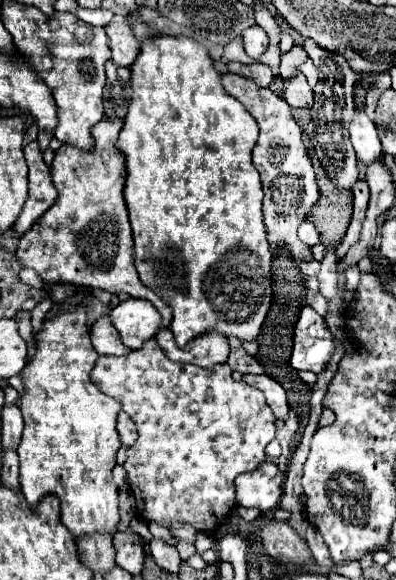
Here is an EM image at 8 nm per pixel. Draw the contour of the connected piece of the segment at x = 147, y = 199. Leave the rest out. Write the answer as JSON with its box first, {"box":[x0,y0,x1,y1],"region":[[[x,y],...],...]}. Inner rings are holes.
{"box":[115,35,273,347],"region":[[[155,35],[155,37],[149,37],[147,41],[141,43],[139,57],[131,65],[131,89],[133,89],[133,93],[131,93],[131,103],[129,103],[129,109],[125,115],[125,125],[119,133],[119,141],[115,147],[125,157],[127,177],[125,177],[123,197],[125,197],[127,209],[129,209],[129,221],[131,221],[133,239],[135,239],[135,267],[139,271],[143,285],[153,289],[155,293],[159,293],[159,297],[163,297],[163,301],[173,309],[171,331],[173,331],[179,347],[187,345],[193,337],[203,335],[211,329],[217,329],[217,331],[225,333],[227,337],[235,335],[241,341],[243,339],[257,339],[261,325],[265,321],[265,315],[269,311],[271,297],[273,297],[273,293],[271,293],[273,253],[271,253],[269,241],[265,237],[265,225],[263,225],[263,215],[261,215],[261,199],[263,199],[261,181],[259,181],[259,173],[253,169],[253,163],[251,163],[251,151],[257,143],[257,131],[259,131],[255,119],[235,97],[231,97],[223,89],[221,73],[217,73],[217,69],[213,67],[213,57],[207,53],[207,49],[203,45],[199,45],[195,39],[183,37],[183,35],[179,35],[179,37]]]}

